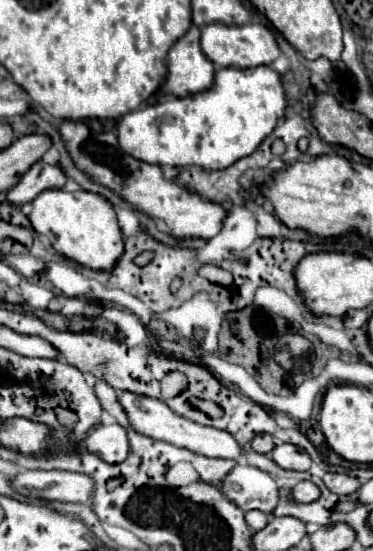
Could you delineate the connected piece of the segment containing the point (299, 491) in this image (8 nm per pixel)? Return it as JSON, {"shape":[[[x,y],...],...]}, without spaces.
{"shape":[[[300,481],[296,487],[292,487],[292,499],[298,503],[310,503],[316,501],[318,497],[320,497],[320,489],[312,481]]]}

